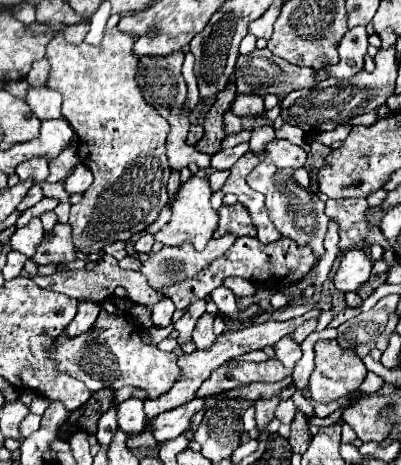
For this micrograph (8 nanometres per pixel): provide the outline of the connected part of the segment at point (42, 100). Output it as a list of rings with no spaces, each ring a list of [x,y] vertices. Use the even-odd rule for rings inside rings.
[[[47,86],[41,88],[29,88],[29,94],[25,102],[31,106],[33,114],[43,120],[61,118],[61,96],[55,90],[49,90]]]

